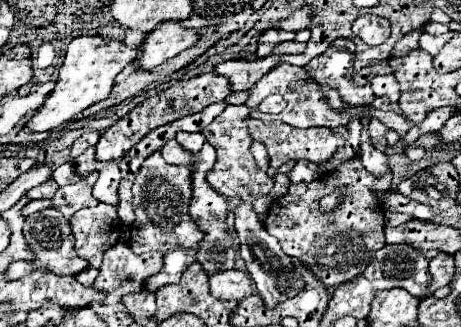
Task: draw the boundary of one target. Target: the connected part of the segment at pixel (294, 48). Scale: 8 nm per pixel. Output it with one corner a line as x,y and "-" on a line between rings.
283,42
279,46
275,46
273,54
299,54
305,50
305,44
301,42

